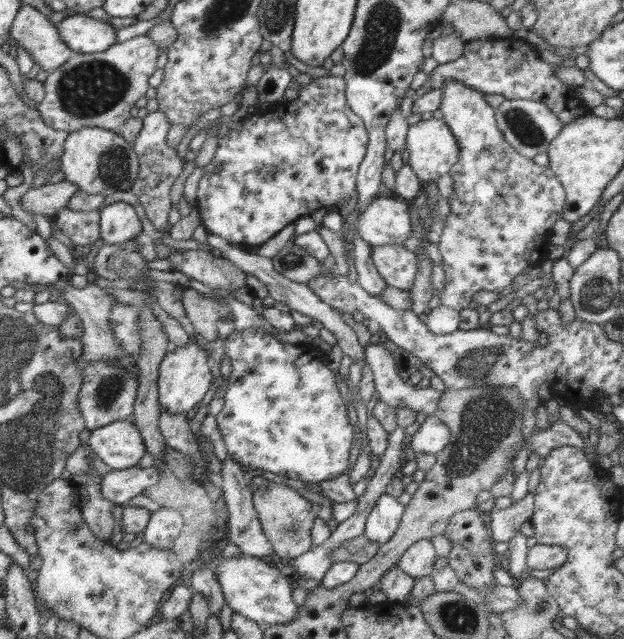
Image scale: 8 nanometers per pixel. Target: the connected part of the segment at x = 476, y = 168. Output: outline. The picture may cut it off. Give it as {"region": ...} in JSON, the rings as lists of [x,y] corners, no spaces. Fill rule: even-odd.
{"region":[[[446,81],[441,88],[439,109],[444,117],[442,120],[456,136],[459,154],[457,162],[449,169],[454,180],[454,192],[448,199],[450,212],[437,245],[442,255],[441,267],[446,281],[439,297],[441,304],[460,310],[474,306],[472,293],[482,289],[498,294],[511,285],[514,277],[526,267],[541,267],[549,257],[552,226],[564,211],[565,189],[548,166],[537,165],[532,158],[518,153],[504,139],[495,120],[496,109],[485,101],[484,93],[468,88],[459,81]]]}

